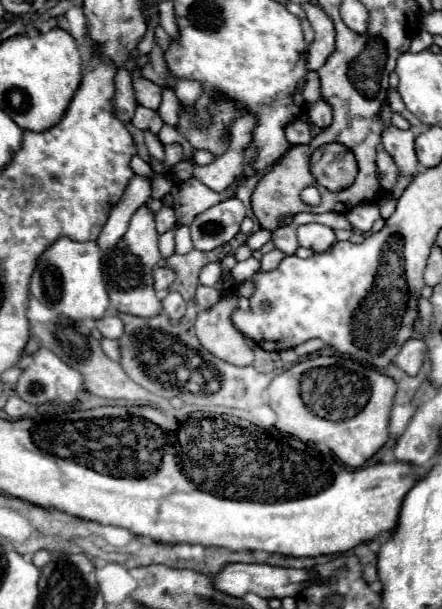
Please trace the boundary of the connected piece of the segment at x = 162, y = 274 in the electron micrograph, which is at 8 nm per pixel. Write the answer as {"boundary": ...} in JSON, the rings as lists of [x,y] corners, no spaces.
{"boundary":[[[158,266],[154,268],[154,288],[156,290],[168,290],[170,284],[174,282],[176,278],[176,272],[168,266]]]}

